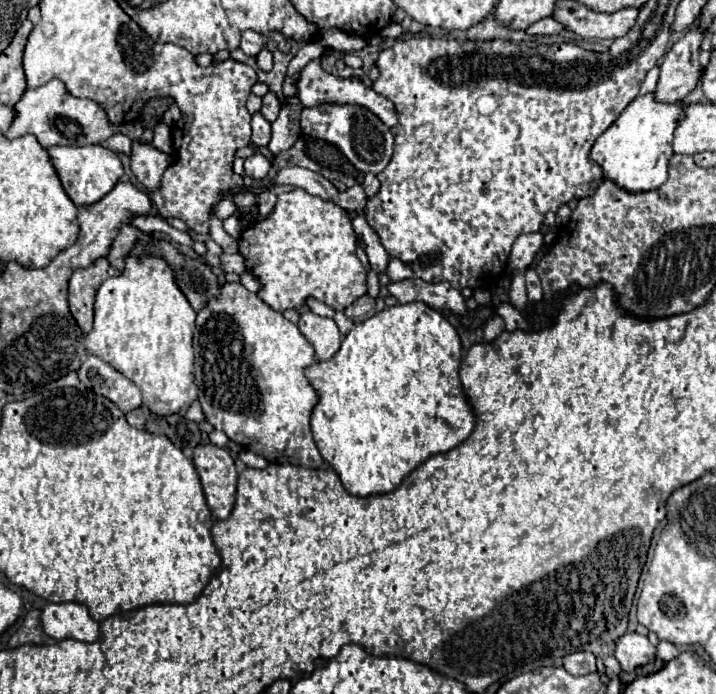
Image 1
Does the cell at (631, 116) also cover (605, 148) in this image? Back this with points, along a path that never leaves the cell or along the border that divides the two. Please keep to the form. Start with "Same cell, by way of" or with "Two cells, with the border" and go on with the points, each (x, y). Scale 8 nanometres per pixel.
Same cell, by way of (619, 151)

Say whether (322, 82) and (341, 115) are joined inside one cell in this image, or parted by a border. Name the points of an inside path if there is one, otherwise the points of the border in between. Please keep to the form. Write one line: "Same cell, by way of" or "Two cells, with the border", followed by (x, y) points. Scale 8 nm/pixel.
Two cells, with the border (303, 107), (315, 108), (325, 103), (358, 105), (367, 108), (391, 129)

